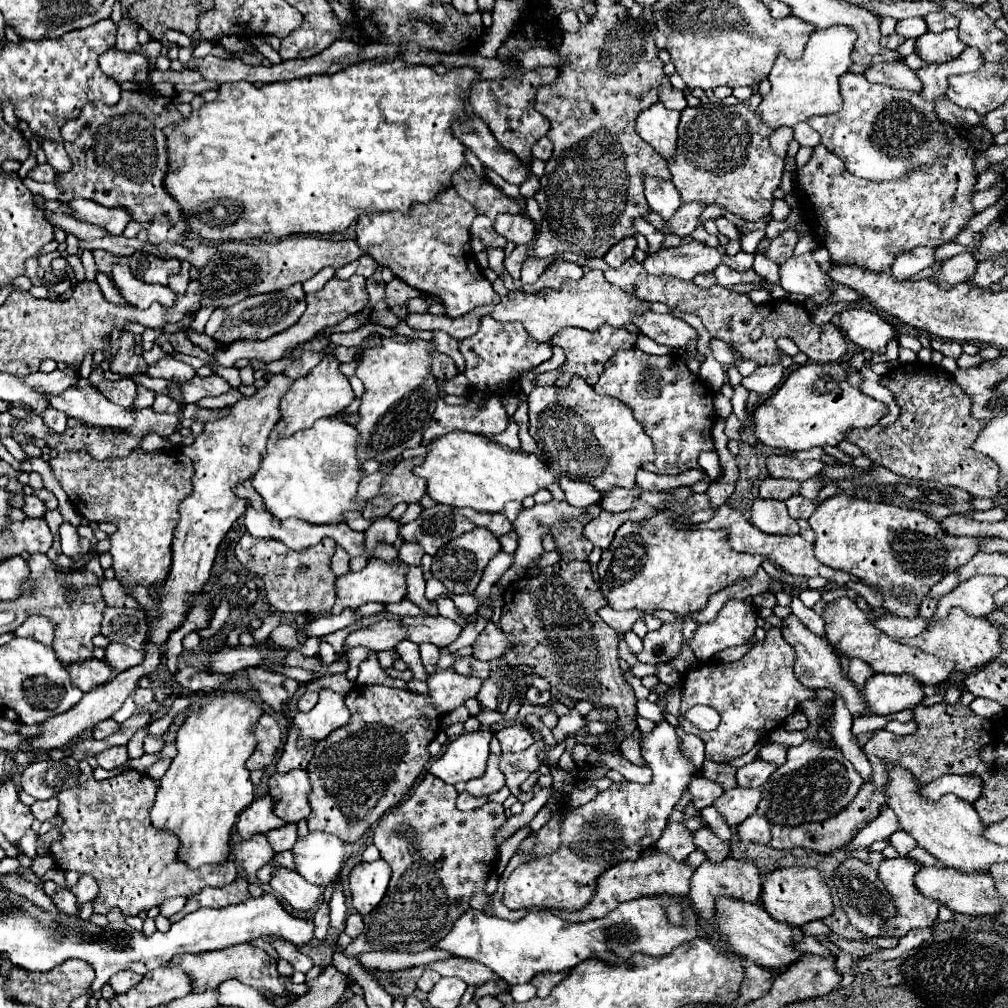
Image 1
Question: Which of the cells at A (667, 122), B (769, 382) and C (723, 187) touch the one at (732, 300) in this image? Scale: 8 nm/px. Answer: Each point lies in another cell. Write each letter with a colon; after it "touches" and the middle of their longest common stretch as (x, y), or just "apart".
A: apart
B: touches (768, 364)
C: apart

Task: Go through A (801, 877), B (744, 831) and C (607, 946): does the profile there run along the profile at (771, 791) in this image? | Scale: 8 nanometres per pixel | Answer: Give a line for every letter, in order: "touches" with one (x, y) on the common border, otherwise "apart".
A: apart
B: touches (764, 817)
C: apart

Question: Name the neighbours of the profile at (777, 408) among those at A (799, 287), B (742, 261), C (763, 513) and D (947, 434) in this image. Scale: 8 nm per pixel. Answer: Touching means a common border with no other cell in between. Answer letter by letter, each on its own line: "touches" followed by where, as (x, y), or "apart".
A: apart
B: apart
C: apart
D: touches (859, 427)

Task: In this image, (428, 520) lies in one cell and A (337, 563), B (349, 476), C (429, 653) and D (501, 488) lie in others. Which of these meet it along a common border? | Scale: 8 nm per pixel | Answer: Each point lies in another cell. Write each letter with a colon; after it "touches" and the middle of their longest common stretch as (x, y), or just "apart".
A: apart
B: apart
C: apart
D: touches (445, 504)

